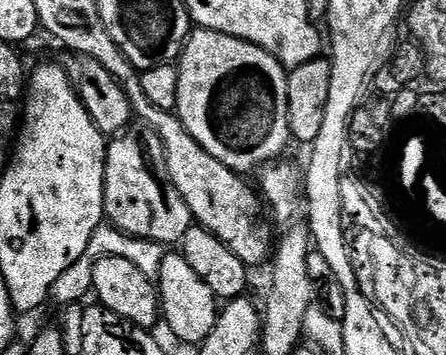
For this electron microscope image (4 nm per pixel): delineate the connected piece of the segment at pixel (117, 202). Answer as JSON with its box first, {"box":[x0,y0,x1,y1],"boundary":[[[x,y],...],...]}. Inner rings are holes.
{"box":[105,125,194,244],"boundary":[[[134,125],[108,143],[105,152],[105,218],[108,225],[130,234],[132,238],[146,238],[162,244],[180,243],[187,228],[194,225],[193,214],[187,208],[183,196],[179,196],[179,188],[175,188],[169,179],[163,140],[159,140],[150,126]]]}

